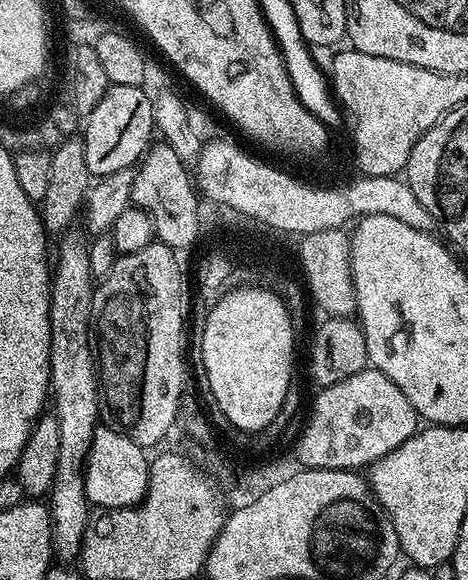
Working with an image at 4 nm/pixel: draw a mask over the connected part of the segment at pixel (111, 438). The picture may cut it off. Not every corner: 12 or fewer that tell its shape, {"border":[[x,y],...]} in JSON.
{"border":[[94,431],[84,487],[91,506],[133,509],[146,497],[147,450]]}

